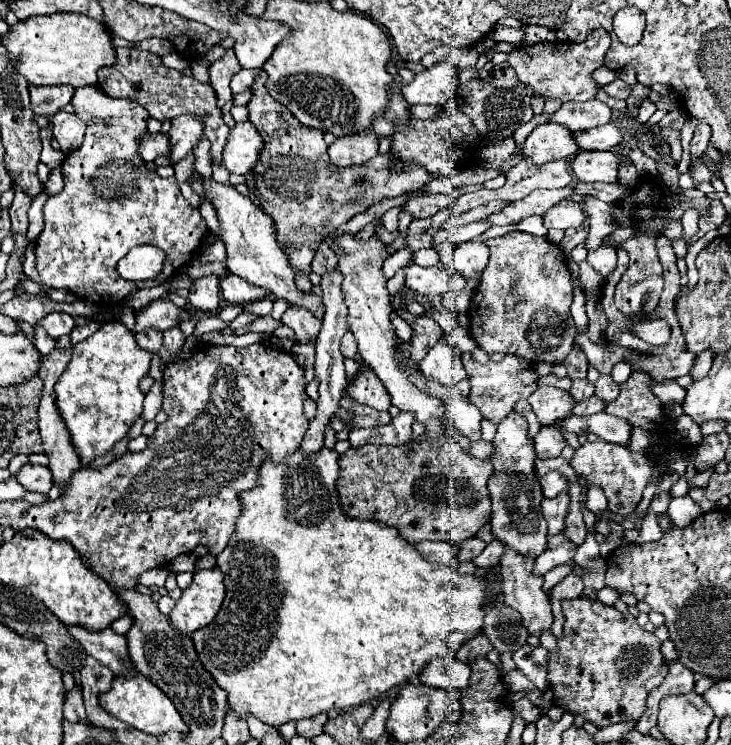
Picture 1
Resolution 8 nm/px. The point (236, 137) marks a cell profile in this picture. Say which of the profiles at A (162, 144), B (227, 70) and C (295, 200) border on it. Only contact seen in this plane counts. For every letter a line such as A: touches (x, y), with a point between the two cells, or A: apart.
A: apart
B: apart
C: touches (262, 142)

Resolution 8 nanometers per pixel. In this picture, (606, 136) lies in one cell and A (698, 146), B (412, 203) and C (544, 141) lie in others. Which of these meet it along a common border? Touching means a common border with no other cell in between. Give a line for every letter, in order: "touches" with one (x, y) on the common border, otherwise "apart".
A: apart
B: apart
C: touches (575, 142)

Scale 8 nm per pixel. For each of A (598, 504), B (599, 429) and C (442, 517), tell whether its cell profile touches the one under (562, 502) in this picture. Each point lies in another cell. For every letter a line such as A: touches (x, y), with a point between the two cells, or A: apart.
A: apart
B: apart
C: apart

